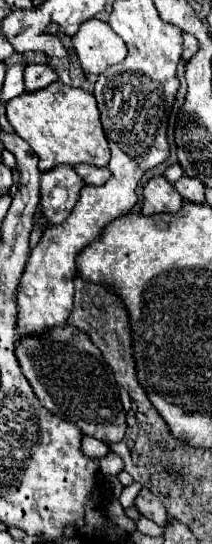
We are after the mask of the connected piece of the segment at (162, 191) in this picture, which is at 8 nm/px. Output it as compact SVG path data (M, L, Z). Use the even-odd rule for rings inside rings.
M154 176L148 180L144 186L144 202L142 202L142 212L146 216L150 214L160 214L160 212L180 212L182 210L182 196L176 192L176 188L164 178L164 176Z

